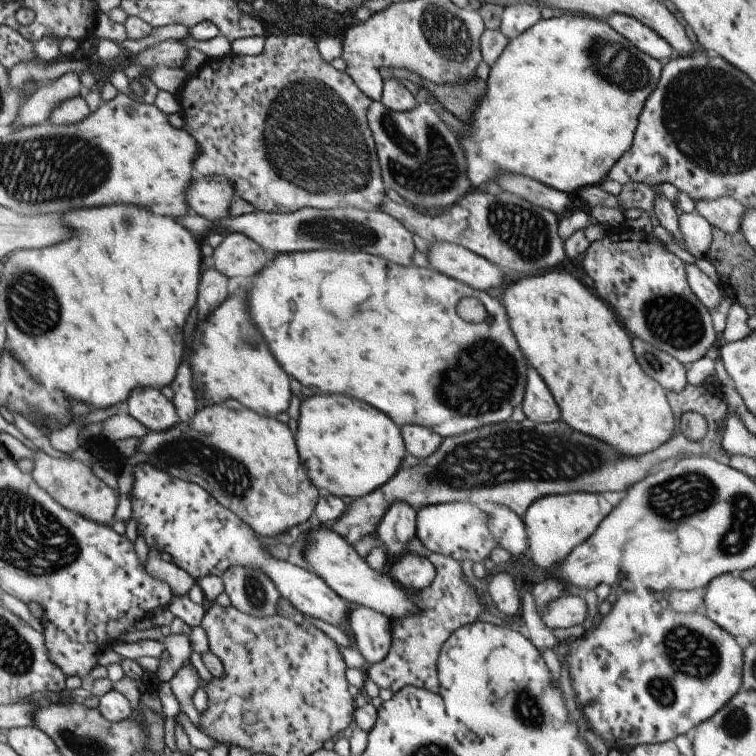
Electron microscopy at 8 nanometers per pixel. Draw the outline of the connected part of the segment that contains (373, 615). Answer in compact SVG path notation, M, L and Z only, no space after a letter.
M359 605L347 617L353 646L369 665L381 662L390 643L390 622L384 614Z

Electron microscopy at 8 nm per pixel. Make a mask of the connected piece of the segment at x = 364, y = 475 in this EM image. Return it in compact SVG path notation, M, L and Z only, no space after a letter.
M315 394L299 403L295 448L308 479L329 495L356 499L381 486L406 454L399 428L379 410L347 396Z

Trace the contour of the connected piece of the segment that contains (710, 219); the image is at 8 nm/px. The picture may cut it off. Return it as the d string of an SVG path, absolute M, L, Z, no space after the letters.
M721 197L712 201L693 201L699 213L711 227L732 235L740 230L740 222L746 208L732 198Z

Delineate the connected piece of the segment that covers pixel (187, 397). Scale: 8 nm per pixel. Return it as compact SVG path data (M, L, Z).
M184 357L175 372L173 380L169 384L173 392L171 403L175 409L177 419L182 422L187 422L193 417L197 409L190 382L191 371L189 363L187 362L187 357Z

